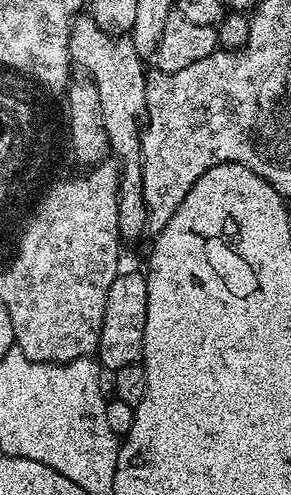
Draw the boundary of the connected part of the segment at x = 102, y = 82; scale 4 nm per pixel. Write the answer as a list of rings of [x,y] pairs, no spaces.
[[[80,16],[73,21],[72,34],[68,37],[68,53],[71,61],[75,65],[77,62],[84,69],[81,71],[96,85],[108,145],[111,153],[117,154],[115,157],[122,167],[118,200],[118,232],[125,243],[136,242],[140,237],[145,237],[148,225],[140,167],[140,132],[146,112],[145,61],[140,59],[138,52],[134,52],[131,37],[109,34],[91,16]]]

